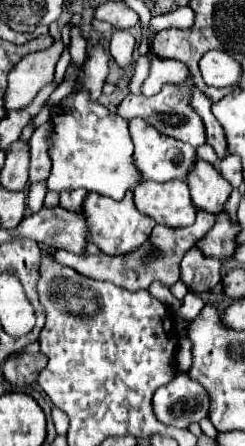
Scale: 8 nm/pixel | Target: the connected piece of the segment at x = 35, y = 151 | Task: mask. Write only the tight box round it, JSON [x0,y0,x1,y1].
[28,123,50,183]

